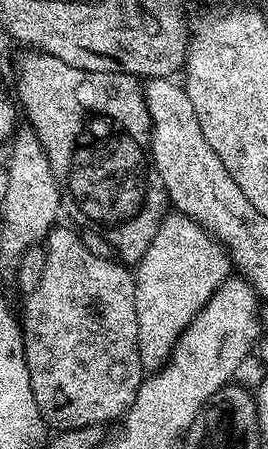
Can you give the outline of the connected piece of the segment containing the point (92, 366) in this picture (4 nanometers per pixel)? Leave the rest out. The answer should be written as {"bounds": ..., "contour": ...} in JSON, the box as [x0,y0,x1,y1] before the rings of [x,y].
{"bounds":[22,225,146,431],"contour":[[[71,225],[68,226],[52,226],[43,239],[40,279],[31,294],[23,299],[24,318],[22,314],[24,359],[30,372],[34,400],[40,409],[41,418],[49,427],[56,426],[52,428],[57,431],[104,426],[116,417],[119,419],[127,415],[146,374],[144,365],[140,363],[133,271],[112,258],[94,256],[86,248],[83,237]]]}

